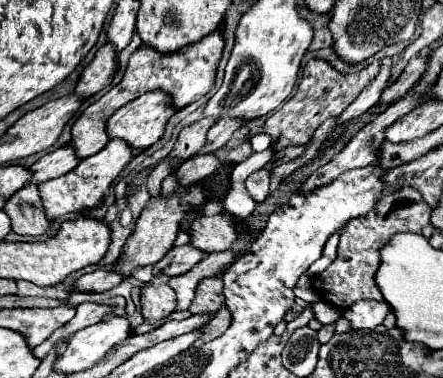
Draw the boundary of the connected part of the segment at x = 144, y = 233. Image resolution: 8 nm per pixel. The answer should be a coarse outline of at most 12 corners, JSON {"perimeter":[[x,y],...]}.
{"perimeter":[[206,192],[152,198],[114,268],[124,278],[174,246],[180,220]]}

